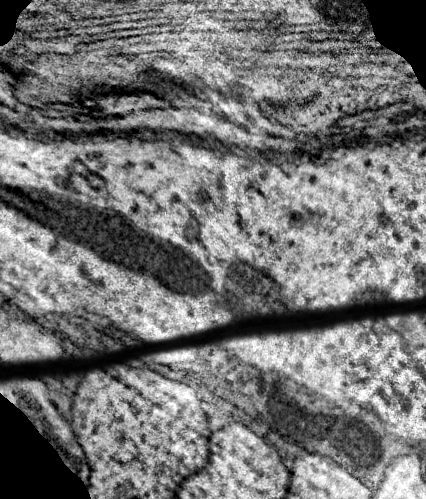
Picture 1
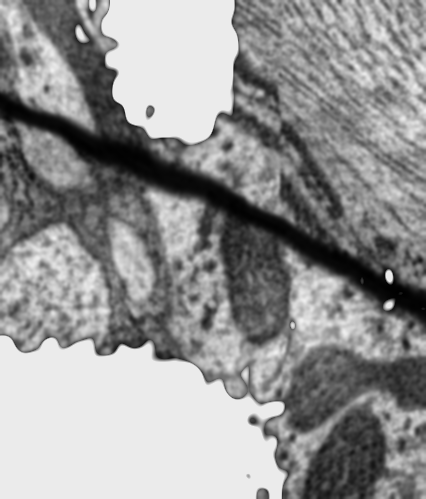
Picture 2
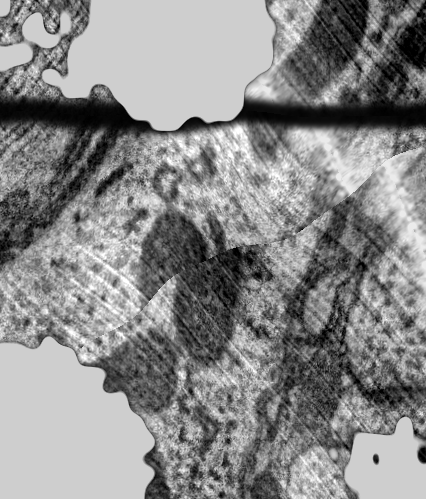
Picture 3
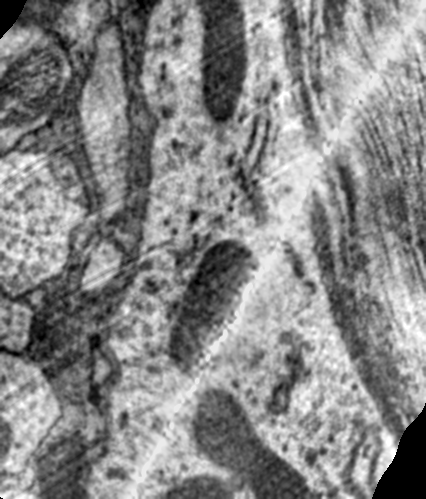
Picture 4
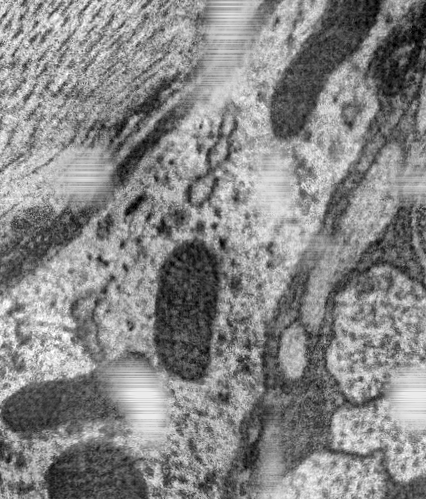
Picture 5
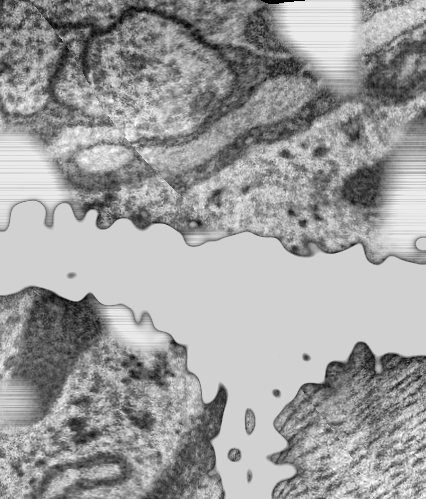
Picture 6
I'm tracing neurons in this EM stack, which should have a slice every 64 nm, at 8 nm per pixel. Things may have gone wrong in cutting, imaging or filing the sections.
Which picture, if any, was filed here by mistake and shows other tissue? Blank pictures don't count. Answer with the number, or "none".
none

